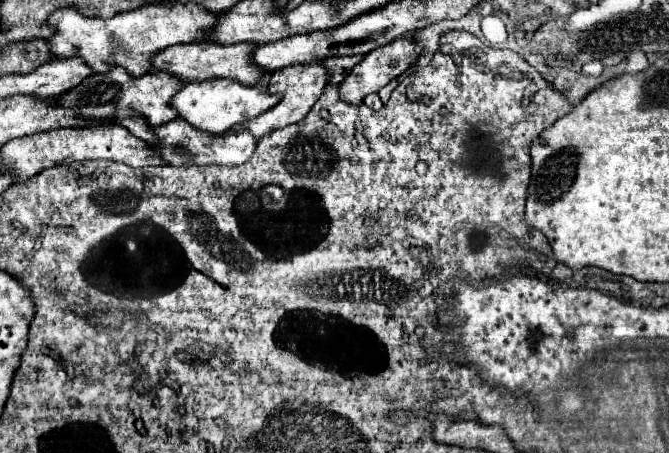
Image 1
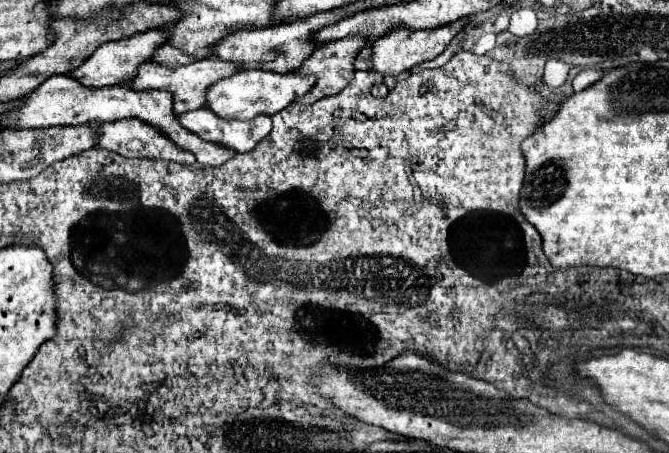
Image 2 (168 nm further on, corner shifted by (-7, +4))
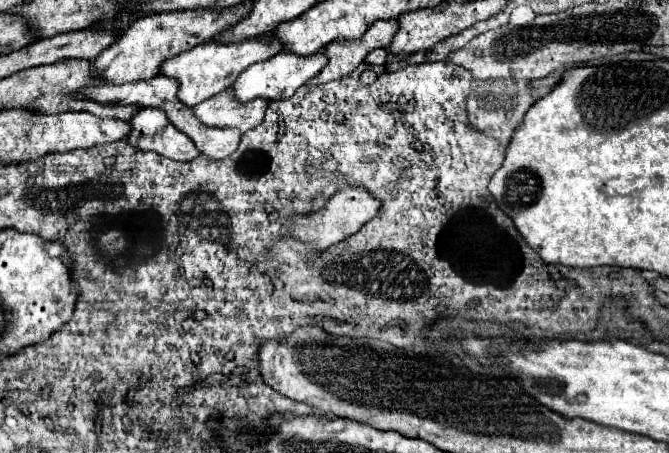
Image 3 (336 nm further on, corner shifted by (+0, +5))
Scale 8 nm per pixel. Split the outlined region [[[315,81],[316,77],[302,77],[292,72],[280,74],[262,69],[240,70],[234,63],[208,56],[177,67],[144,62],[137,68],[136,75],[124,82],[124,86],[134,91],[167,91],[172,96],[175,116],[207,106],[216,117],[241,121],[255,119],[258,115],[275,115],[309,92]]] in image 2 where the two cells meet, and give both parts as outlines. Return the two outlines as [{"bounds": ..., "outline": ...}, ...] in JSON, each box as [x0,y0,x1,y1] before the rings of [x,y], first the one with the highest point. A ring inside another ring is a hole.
[{"bounds":[124,56,240,116],"outline":[[[212,56],[177,67],[167,67],[147,61],[139,65],[136,75],[128,82],[124,82],[124,86],[134,91],[167,91],[172,96],[173,112],[175,116],[179,116],[187,113],[187,111],[206,106],[205,94],[207,88],[238,71],[240,71],[240,68],[234,63],[223,62],[222,59],[216,59],[216,57]]]},{"bounds":[206,69,316,121],"outline":[[[262,69],[240,70],[207,88],[206,106],[221,119],[241,121],[255,119],[258,115],[273,116],[309,92],[315,81],[316,77],[302,77],[292,72],[280,74]]]}]

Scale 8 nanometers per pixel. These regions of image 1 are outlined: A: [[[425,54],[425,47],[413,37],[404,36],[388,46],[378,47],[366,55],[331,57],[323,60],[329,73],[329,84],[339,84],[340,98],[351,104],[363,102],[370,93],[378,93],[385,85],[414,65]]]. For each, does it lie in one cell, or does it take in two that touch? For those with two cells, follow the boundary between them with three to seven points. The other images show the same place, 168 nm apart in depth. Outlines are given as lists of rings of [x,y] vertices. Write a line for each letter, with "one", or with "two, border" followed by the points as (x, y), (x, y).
A: two, border (362, 57), (348, 72), (341, 84)

